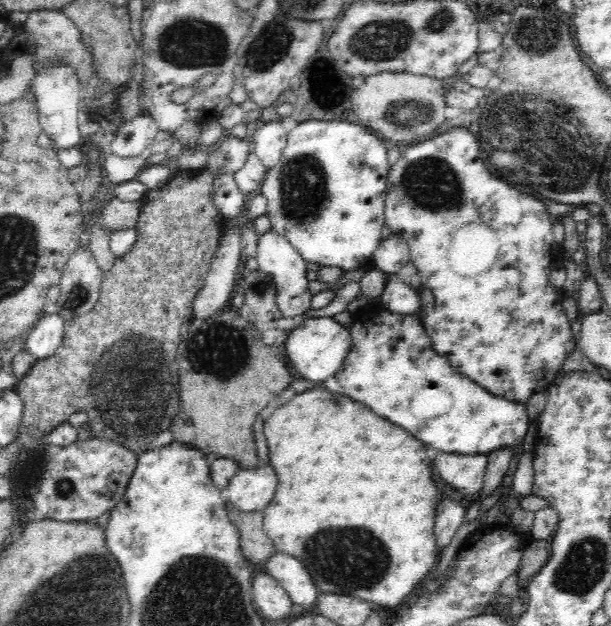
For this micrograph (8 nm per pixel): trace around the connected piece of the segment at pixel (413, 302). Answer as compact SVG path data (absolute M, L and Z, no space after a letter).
M396 273L386 274L380 302L393 314L399 315L416 314L420 306L418 291L405 284Z

